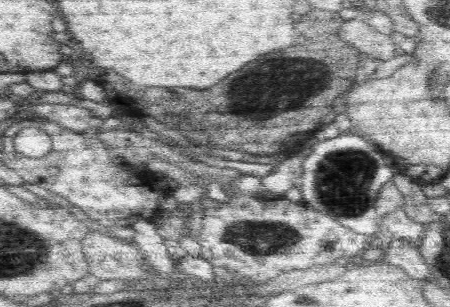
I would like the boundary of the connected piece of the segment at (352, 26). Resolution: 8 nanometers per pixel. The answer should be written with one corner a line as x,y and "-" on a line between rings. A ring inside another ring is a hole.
362,16
341,21
339,40
351,45
359,53
366,54
369,61
393,58
397,45
393,37
375,31

